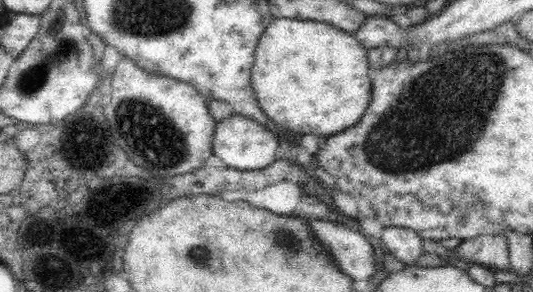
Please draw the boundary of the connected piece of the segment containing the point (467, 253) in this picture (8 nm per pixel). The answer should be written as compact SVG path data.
M486 234L461 240L454 248L454 256L471 264L480 264L506 272L511 271L508 238L504 234Z

